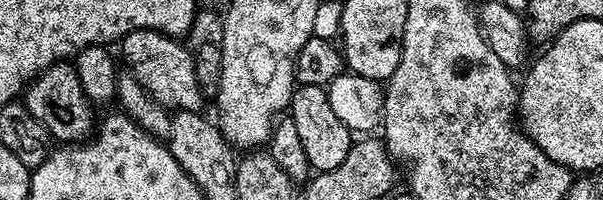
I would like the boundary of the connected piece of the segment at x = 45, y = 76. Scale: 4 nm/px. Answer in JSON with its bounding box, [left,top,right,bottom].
[24,61,96,145]

